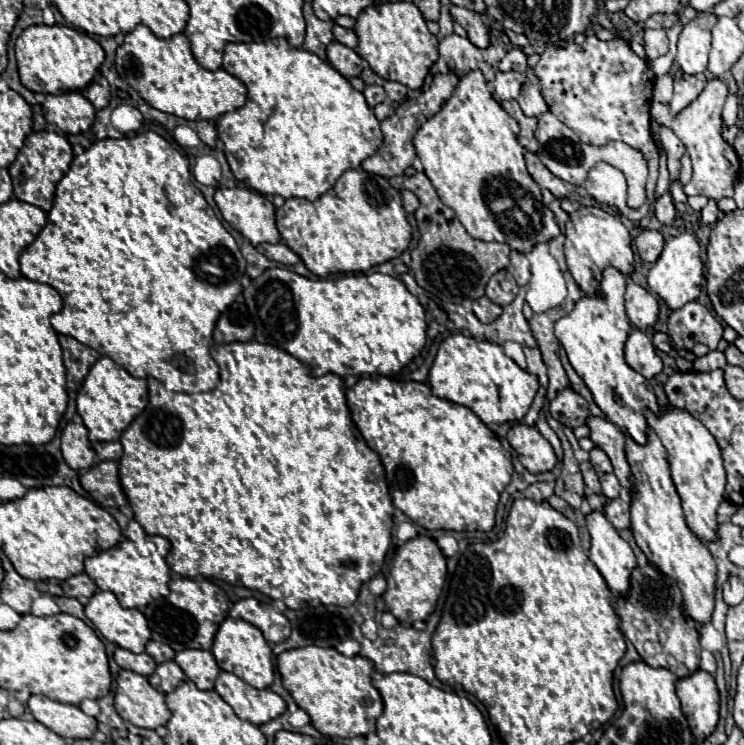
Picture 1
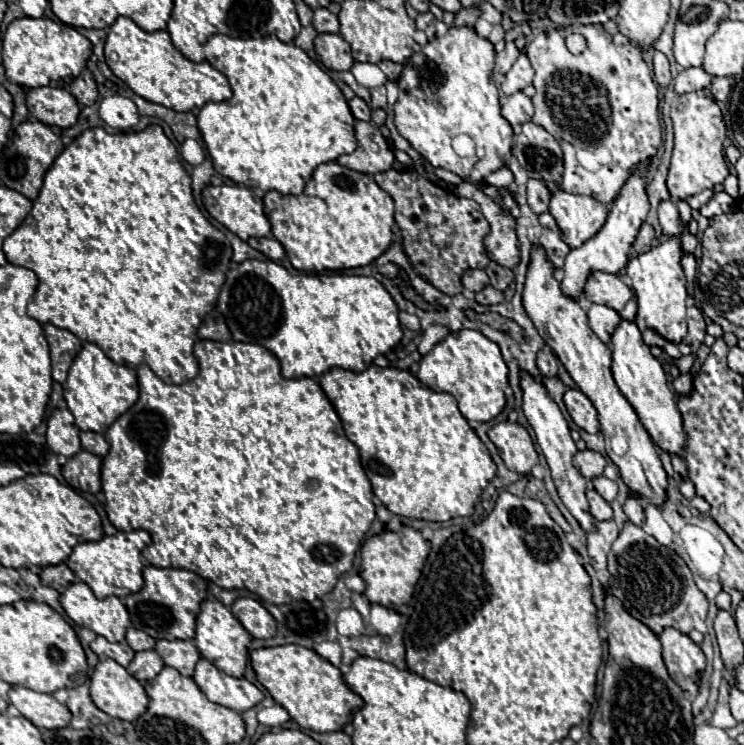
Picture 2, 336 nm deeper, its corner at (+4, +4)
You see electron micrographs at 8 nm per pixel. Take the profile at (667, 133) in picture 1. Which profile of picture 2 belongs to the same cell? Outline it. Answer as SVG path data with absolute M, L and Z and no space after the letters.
M662 200L660 206L658 206L658 220L660 220L660 226L662 226L662 232L668 234L668 236L674 236L674 234L680 234L680 214L678 214L678 208L672 200Z

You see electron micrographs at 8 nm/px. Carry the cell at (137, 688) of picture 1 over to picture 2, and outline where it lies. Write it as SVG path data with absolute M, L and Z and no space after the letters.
M102 660L90 678L92 702L108 716L120 720L136 720L148 708L144 686L114 660Z

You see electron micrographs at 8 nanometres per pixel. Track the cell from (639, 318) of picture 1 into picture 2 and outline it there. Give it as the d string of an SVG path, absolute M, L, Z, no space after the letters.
M596 272L588 276L584 296L594 304L604 304L620 312L634 294L618 276Z

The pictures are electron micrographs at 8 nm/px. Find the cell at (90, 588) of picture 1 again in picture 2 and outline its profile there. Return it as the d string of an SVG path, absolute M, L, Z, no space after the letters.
M56 564L56 566L48 566L42 570L42 582L48 584L48 586L54 586L54 588L68 588L76 576L74 572L68 568L68 564Z

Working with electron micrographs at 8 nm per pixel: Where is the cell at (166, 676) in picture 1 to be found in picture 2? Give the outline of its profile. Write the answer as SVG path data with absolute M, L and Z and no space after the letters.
M146 650L146 652L138 652L126 670L144 684L144 682L152 680L154 676L158 676L162 668L164 668L164 662L162 662L160 654L156 650Z

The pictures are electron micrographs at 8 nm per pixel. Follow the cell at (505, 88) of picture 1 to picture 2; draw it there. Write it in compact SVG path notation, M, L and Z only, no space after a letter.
M522 52L516 60L516 64L508 70L508 74L504 76L504 82L500 84L500 90L502 94L510 96L514 92L520 92L524 90L530 82L532 82L532 76L534 76L534 70L530 68L530 62L526 60L526 54Z

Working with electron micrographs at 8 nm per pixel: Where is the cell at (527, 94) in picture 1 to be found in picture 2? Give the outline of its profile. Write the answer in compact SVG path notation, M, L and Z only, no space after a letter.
M499 89L499 94L501 114L512 126L524 124L524 122L528 122L532 118L534 106L532 106L532 100L524 92L516 92L516 94L506 97Z

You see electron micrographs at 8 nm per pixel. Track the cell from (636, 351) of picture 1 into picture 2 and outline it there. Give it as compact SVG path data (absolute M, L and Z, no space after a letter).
M592 304L588 310L588 320L590 320L590 328L592 332L604 342L610 344L612 342L612 334L616 332L618 324L622 322L620 314L612 308L606 308L602 304Z

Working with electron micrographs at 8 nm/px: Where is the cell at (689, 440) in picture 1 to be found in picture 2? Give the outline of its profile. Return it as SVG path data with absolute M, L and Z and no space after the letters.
M622 320L612 336L612 374L620 392L636 410L640 422L652 436L654 444L668 454L684 454L686 432L682 424L682 414L678 412L678 406L676 406L676 396L668 386L666 374L660 362L650 354L650 348L642 342L642 334L636 322Z

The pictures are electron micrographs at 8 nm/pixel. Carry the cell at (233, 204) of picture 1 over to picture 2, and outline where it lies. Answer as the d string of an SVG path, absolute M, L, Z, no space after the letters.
M206 186L202 202L212 218L242 240L270 236L270 222L264 214L264 204L246 186Z

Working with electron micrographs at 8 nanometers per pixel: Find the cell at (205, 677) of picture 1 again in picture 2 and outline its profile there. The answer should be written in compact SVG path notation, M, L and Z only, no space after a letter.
M158 640L156 652L166 666L176 668L182 676L192 676L194 666L200 660L200 652L192 640Z

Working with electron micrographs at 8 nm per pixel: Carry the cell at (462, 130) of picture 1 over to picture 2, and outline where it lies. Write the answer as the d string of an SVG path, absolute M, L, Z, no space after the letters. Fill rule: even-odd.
M450 28L444 36L428 42L420 52L416 52L404 66L398 78L398 100L394 106L394 124L398 132L410 142L410 146L420 152L432 166L450 170L458 174L464 182L484 186L484 178L504 166L504 156L512 150L512 126L500 114L500 94L492 80L494 68L494 46L480 38L472 28ZM469 136L475 144L475 154L461 157L452 150L452 138Z

